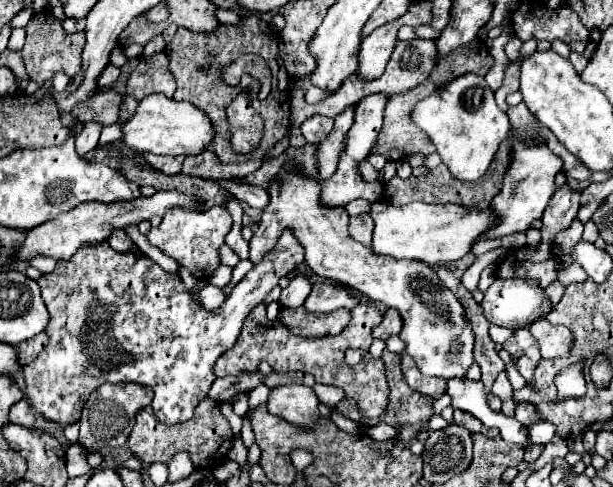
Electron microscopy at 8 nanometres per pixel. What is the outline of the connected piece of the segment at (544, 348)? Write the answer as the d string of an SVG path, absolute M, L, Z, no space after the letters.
M539 319L529 327L531 335L539 341L543 359L565 357L573 345L573 335L565 325L551 325L547 319Z

